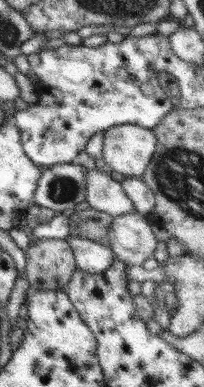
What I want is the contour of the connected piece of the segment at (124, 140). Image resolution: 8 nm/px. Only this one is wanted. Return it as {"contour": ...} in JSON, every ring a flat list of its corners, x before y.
{"contour":[[122,124,104,132,102,160,124,176,141,178,157,149,150,129]]}

